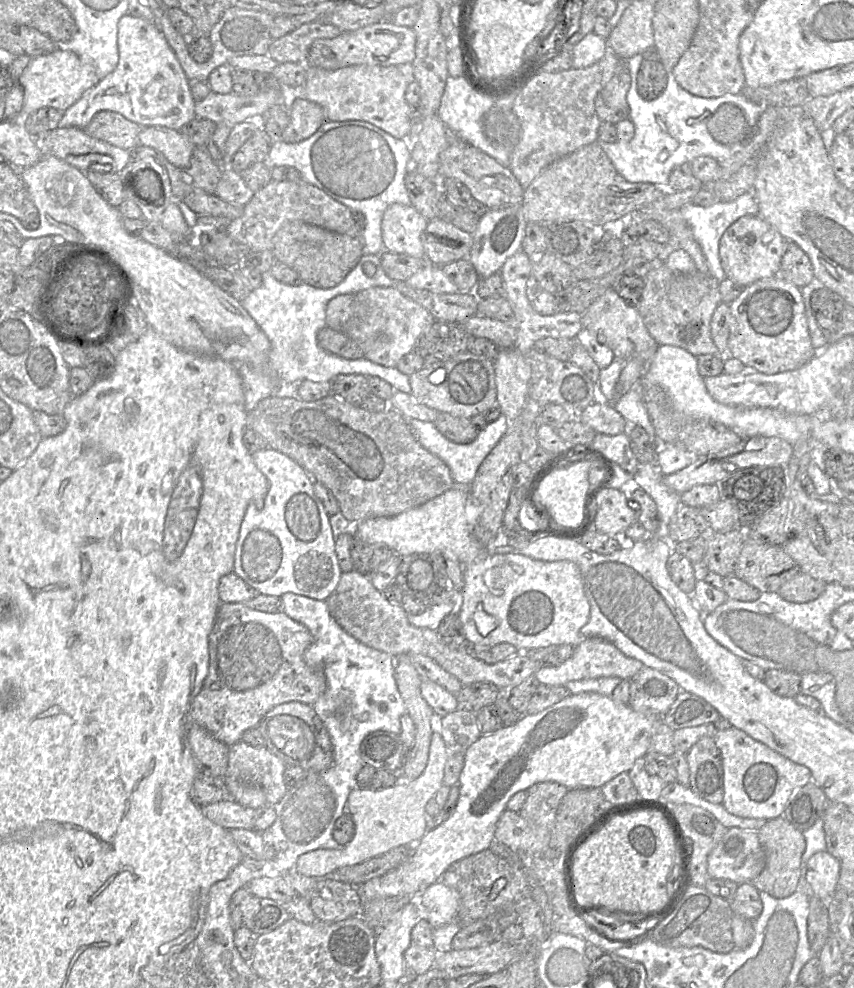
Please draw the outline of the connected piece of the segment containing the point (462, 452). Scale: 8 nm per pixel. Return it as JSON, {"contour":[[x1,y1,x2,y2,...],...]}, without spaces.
{"contour":[[501,414,496,421,489,423,485,429,479,431,474,441,468,444,459,444,446,438,435,427,433,422,412,419,408,420,408,423,420,444,446,463,450,469,454,482,468,485,471,485,479,466,500,439,507,433,510,425,506,416]]}

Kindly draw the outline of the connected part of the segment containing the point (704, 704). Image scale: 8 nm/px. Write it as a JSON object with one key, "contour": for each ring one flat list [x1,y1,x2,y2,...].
{"contour":[[680,690,676,700,662,716,662,721,672,730,714,723,718,711,703,698]]}

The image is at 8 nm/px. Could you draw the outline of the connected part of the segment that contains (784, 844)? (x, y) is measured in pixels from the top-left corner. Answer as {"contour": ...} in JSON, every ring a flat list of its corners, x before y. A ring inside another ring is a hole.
{"contour":[[780,816,767,820,758,831,758,837,766,853,766,865,751,883,759,892,764,891,774,898,787,898,799,889,801,857,806,846,802,831]]}

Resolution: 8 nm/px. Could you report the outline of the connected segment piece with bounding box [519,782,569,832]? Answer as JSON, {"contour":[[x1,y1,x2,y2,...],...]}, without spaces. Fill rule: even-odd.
{"contour":[[556,782,536,783,527,789,527,799,519,813,529,822,533,822,537,825,545,825,548,828,551,828,552,832,558,805,568,790,567,787]]}

